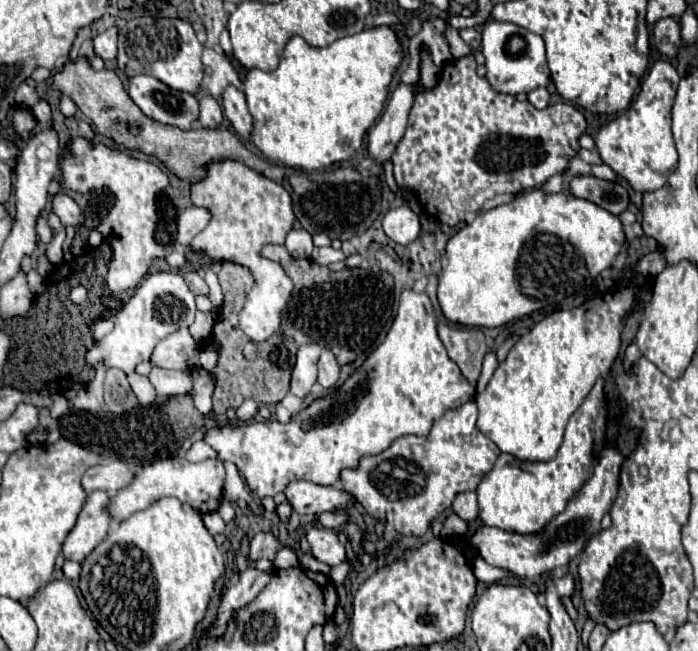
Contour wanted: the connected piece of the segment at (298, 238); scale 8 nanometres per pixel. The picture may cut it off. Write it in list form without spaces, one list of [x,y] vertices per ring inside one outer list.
[[[303,227],[291,229],[285,241],[285,247],[289,251],[291,257],[295,259],[309,259],[313,253],[313,235],[309,231],[305,231]]]

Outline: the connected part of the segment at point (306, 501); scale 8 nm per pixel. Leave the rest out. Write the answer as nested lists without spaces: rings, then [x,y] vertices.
[[[291,481],[283,493],[299,515],[319,515],[323,511],[345,509],[349,499],[353,499],[339,487],[323,487],[311,481]]]

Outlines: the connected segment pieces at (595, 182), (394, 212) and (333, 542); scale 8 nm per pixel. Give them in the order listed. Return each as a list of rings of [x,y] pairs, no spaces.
[[[575,177],[571,181],[571,193],[575,197],[587,199],[613,215],[619,215],[629,205],[629,193],[621,183],[601,181],[597,177]]]
[[[403,203],[401,207],[389,209],[383,217],[383,231],[389,239],[399,245],[409,245],[419,237],[419,217]]]
[[[311,527],[311,529],[307,529],[307,541],[311,545],[313,557],[317,557],[319,561],[323,561],[331,567],[339,565],[345,559],[345,547],[337,539],[337,533],[331,529]]]

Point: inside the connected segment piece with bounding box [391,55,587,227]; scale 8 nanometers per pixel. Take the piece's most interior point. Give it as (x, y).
(465, 143)

